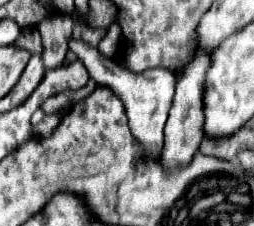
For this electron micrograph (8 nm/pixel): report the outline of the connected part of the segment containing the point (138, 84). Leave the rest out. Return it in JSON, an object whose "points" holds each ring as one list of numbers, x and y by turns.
{"points":[[75,40,69,42,69,48,75,56,79,56,79,60,83,60,83,64,87,64,89,76,101,84,101,86,109,86,123,102,127,118,129,118,129,128,131,134,137,138,137,142,143,146,143,158,147,162,155,160,161,150,163,150,163,126,169,114,169,108,173,104,173,92,175,92,175,72,167,70,167,68,155,68,155,70,145,70,145,72,131,72,119,64,115,64,111,58,103,56,95,46,83,42,83,40]]}

